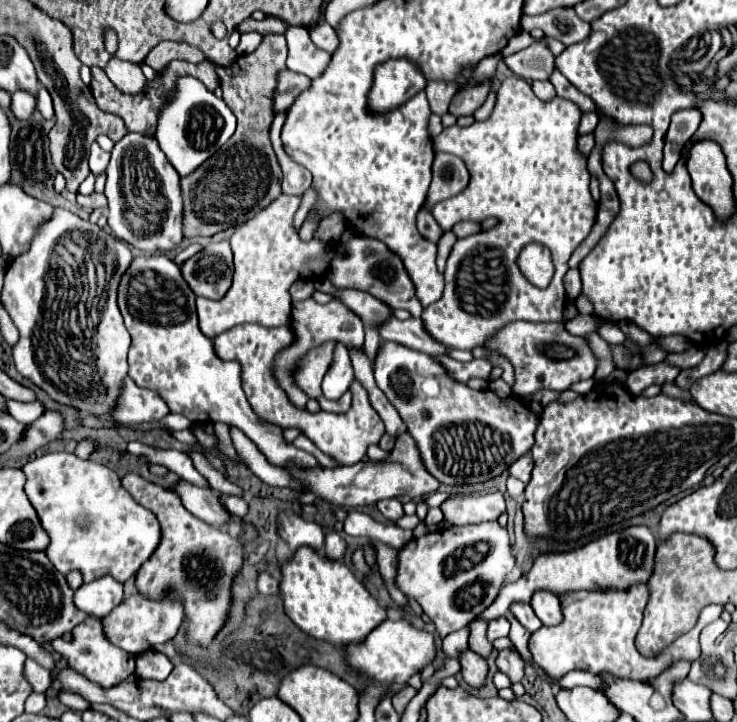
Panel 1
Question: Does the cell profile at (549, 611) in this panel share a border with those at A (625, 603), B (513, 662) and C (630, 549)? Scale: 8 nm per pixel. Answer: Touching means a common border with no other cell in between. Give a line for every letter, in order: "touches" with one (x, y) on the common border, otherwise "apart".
A: touches (562, 615)
B: apart
C: touches (546, 591)

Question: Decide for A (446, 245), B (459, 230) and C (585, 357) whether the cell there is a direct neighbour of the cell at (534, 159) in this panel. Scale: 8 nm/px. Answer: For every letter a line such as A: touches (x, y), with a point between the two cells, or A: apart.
A: touches (448, 256)
B: touches (464, 220)
C: touches (526, 321)

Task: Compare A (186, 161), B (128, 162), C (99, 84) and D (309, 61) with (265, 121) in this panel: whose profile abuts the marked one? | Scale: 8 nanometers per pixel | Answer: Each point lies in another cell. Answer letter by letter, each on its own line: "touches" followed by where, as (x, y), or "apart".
A: touches (224, 144)
B: touches (182, 210)
C: touches (218, 75)
D: touches (287, 57)

